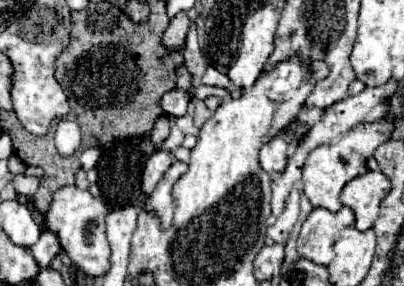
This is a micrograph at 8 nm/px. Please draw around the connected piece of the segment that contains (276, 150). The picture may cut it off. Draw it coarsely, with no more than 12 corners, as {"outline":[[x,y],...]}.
{"outline":[[275,137],[261,147],[261,167],[279,173],[287,165],[287,143]]}

